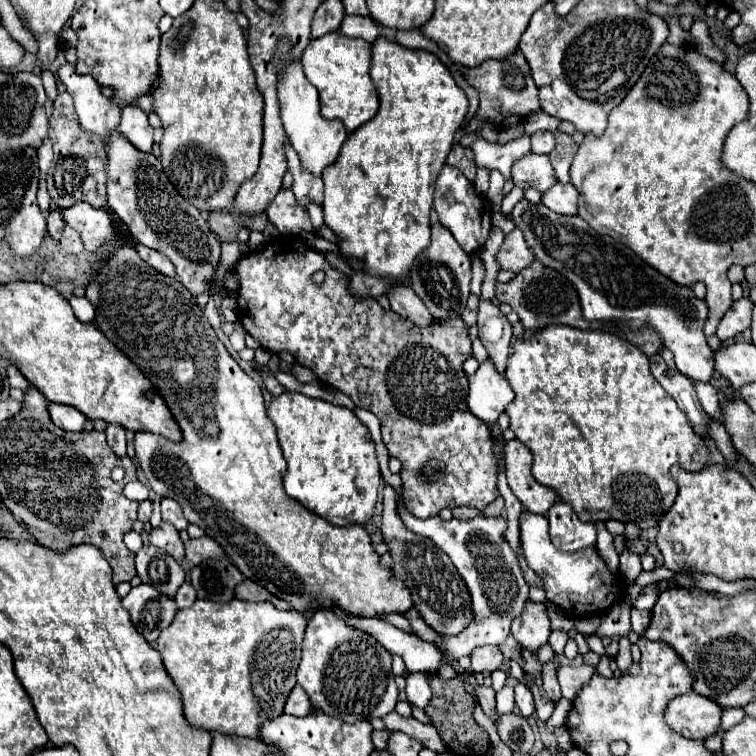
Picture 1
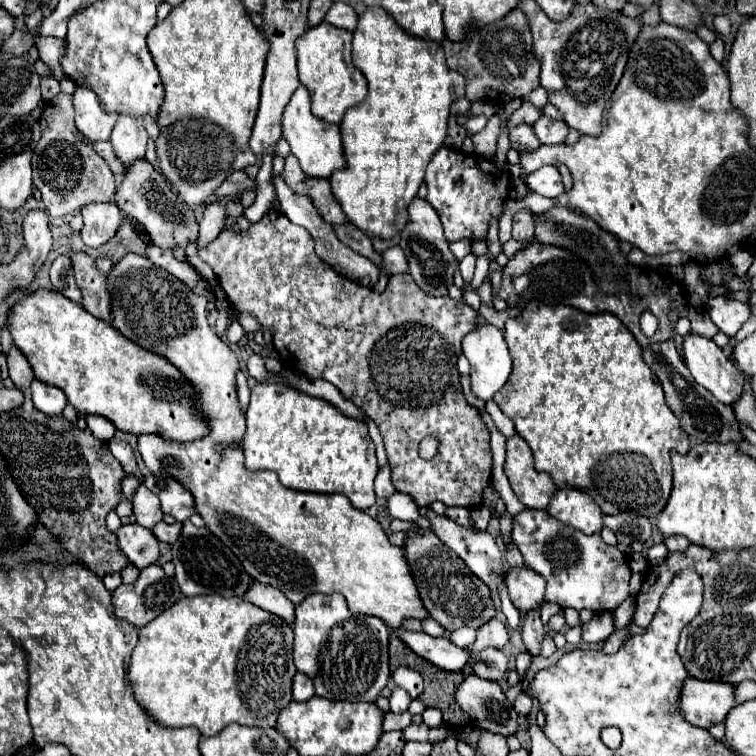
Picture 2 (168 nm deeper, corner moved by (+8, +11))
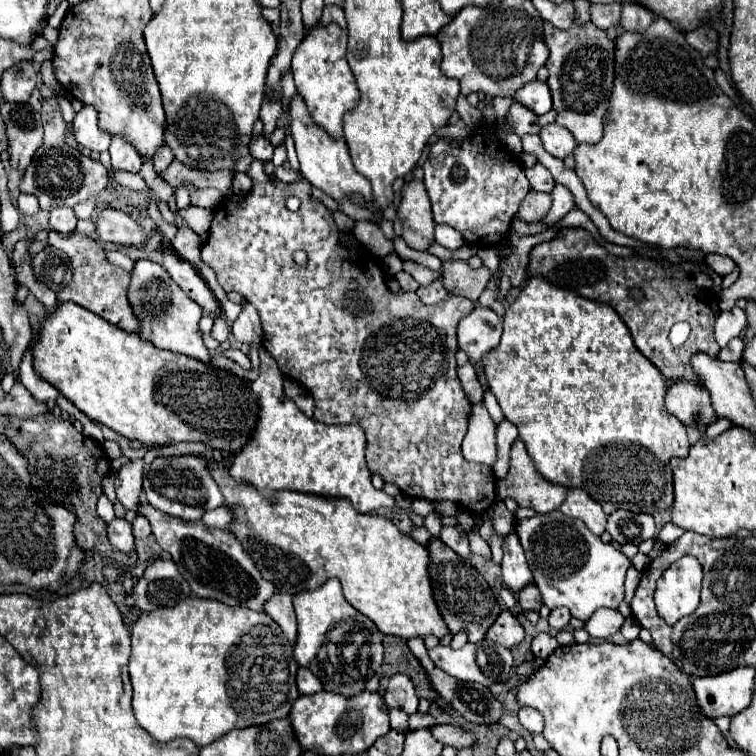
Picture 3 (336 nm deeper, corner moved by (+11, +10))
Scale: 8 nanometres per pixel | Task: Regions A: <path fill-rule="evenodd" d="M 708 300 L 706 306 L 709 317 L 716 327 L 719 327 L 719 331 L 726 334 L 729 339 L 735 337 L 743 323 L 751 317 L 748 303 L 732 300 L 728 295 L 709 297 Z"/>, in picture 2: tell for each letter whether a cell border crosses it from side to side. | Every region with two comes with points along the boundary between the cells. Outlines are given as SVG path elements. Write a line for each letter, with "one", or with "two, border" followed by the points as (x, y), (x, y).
A: one

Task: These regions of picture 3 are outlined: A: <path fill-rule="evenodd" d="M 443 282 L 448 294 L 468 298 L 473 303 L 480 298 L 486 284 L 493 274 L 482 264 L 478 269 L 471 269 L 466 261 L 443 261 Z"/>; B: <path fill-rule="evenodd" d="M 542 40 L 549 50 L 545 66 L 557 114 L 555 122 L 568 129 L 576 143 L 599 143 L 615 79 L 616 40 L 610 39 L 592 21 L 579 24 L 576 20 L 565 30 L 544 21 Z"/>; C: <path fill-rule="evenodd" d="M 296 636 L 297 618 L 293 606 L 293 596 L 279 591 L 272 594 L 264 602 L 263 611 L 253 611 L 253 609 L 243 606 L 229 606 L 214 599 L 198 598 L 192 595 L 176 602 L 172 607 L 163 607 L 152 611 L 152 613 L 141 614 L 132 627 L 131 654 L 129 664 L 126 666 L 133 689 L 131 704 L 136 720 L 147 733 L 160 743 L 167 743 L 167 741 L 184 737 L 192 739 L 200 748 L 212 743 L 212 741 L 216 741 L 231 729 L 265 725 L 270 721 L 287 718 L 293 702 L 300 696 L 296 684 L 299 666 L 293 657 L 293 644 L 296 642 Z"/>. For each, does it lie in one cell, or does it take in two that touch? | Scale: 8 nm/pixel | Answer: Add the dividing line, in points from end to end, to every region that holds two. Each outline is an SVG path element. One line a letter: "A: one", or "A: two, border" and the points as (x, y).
A: one
B: one
C: two, border (262, 611), (275, 622), (292, 644)

